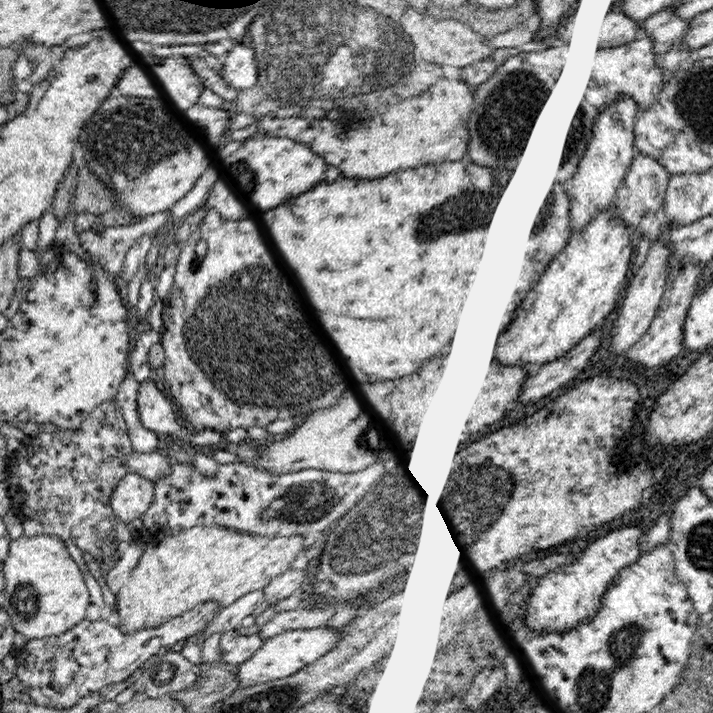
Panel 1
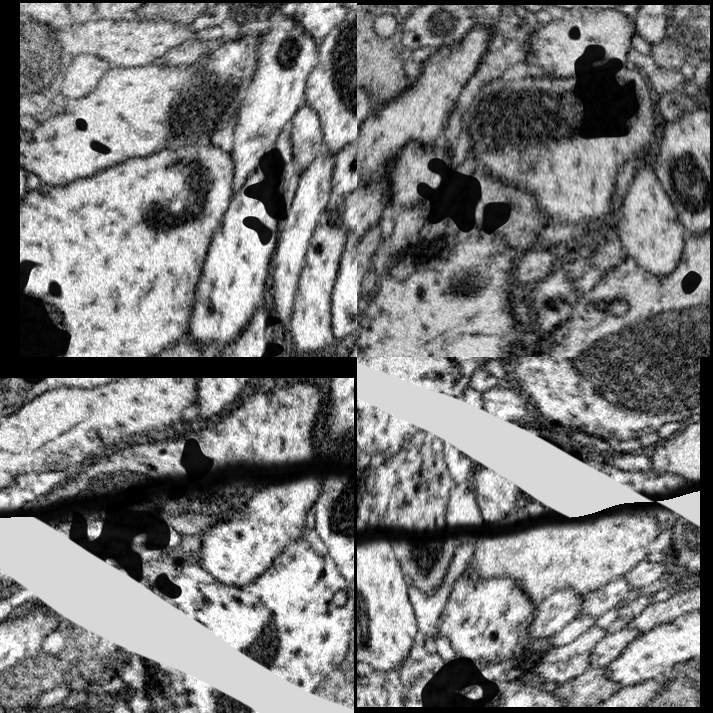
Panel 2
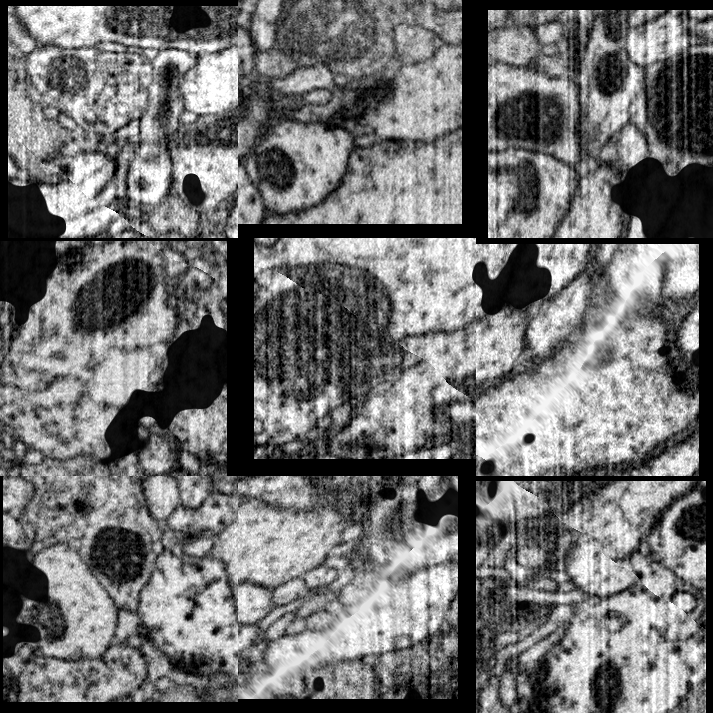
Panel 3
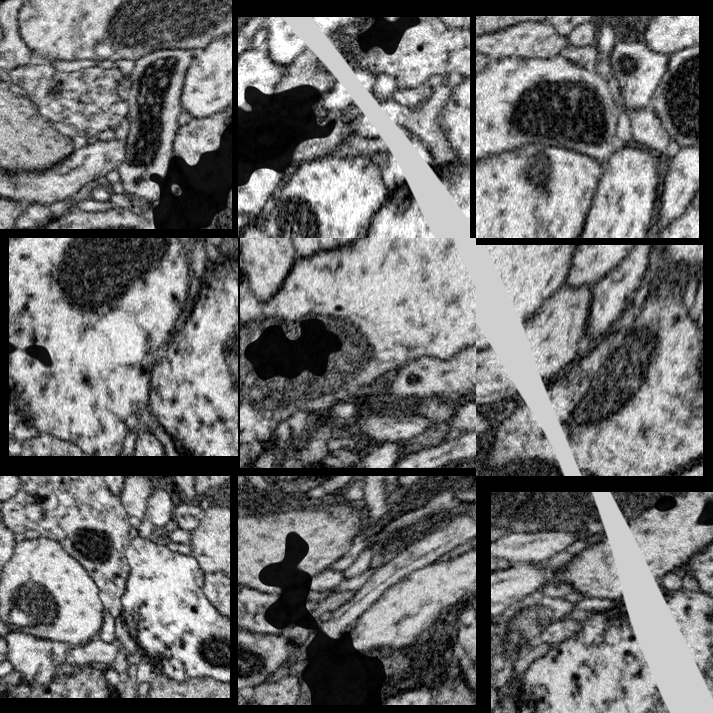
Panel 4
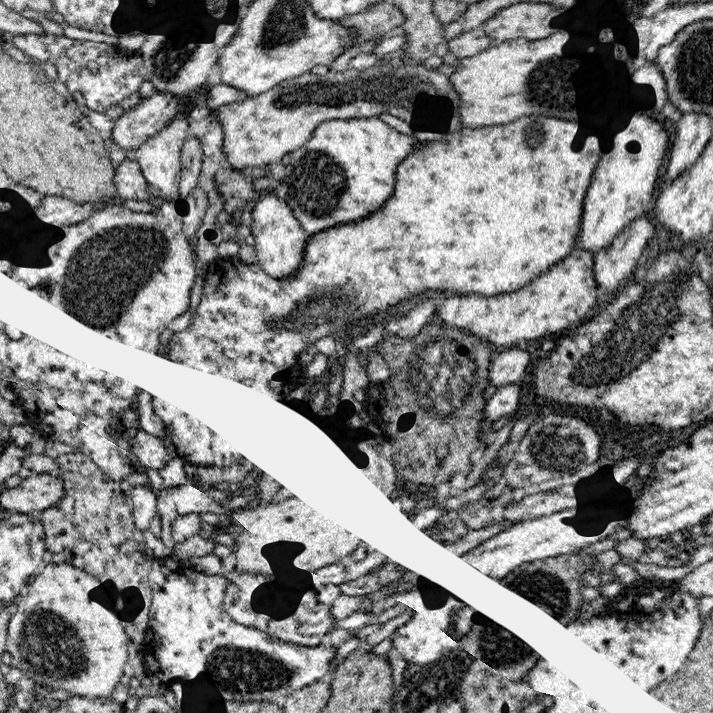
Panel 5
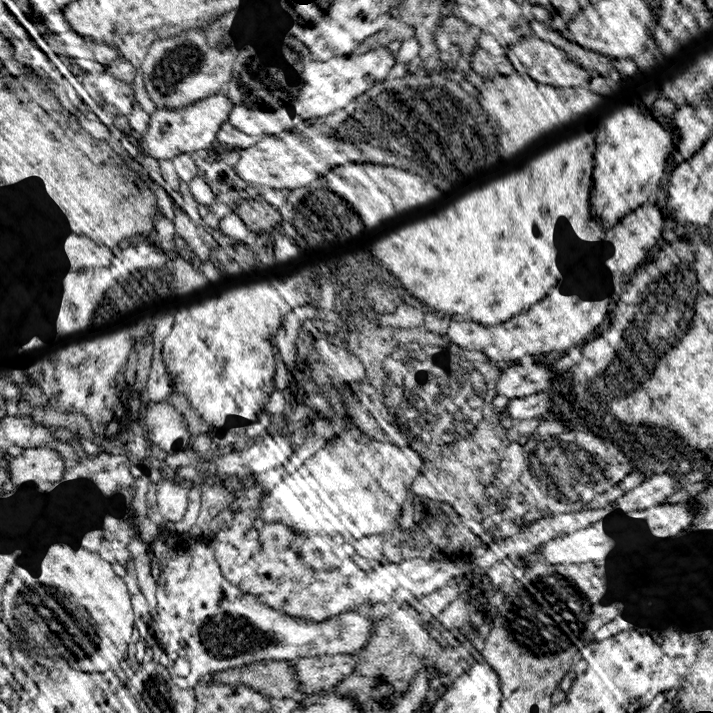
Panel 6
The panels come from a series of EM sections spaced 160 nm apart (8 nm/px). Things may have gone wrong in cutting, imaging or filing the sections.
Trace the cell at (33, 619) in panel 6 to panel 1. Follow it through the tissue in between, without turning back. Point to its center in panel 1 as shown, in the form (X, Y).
(46, 595)

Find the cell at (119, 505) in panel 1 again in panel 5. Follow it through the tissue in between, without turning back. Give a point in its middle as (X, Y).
(195, 497)

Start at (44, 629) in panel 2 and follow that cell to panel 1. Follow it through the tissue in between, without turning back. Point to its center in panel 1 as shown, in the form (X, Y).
(280, 656)

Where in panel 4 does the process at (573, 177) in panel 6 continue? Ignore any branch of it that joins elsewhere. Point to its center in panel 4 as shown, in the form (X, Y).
(449, 258)

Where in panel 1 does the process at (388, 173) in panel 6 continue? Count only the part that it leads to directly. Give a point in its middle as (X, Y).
(262, 174)

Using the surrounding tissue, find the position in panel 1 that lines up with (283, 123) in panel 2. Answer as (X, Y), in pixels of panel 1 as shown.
(628, 154)

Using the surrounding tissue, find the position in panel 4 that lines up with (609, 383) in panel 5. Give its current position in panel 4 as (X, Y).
(598, 426)

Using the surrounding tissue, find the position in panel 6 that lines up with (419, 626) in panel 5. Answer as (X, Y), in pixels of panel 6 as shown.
(442, 603)

